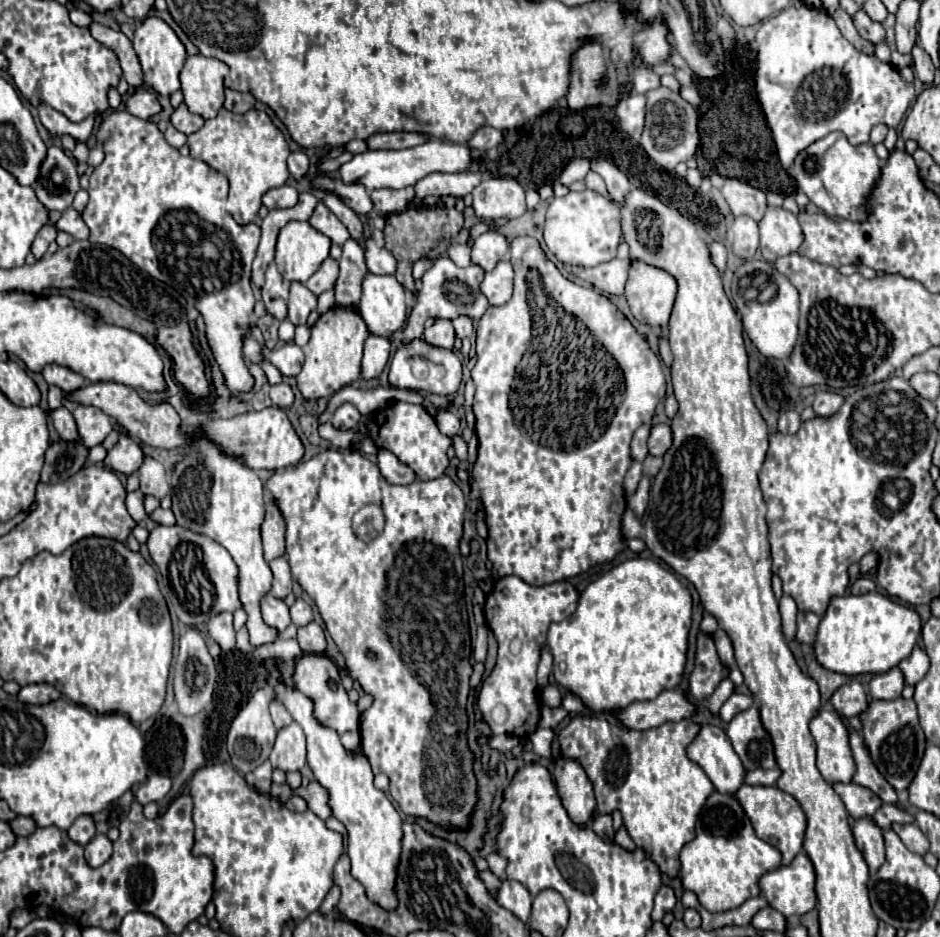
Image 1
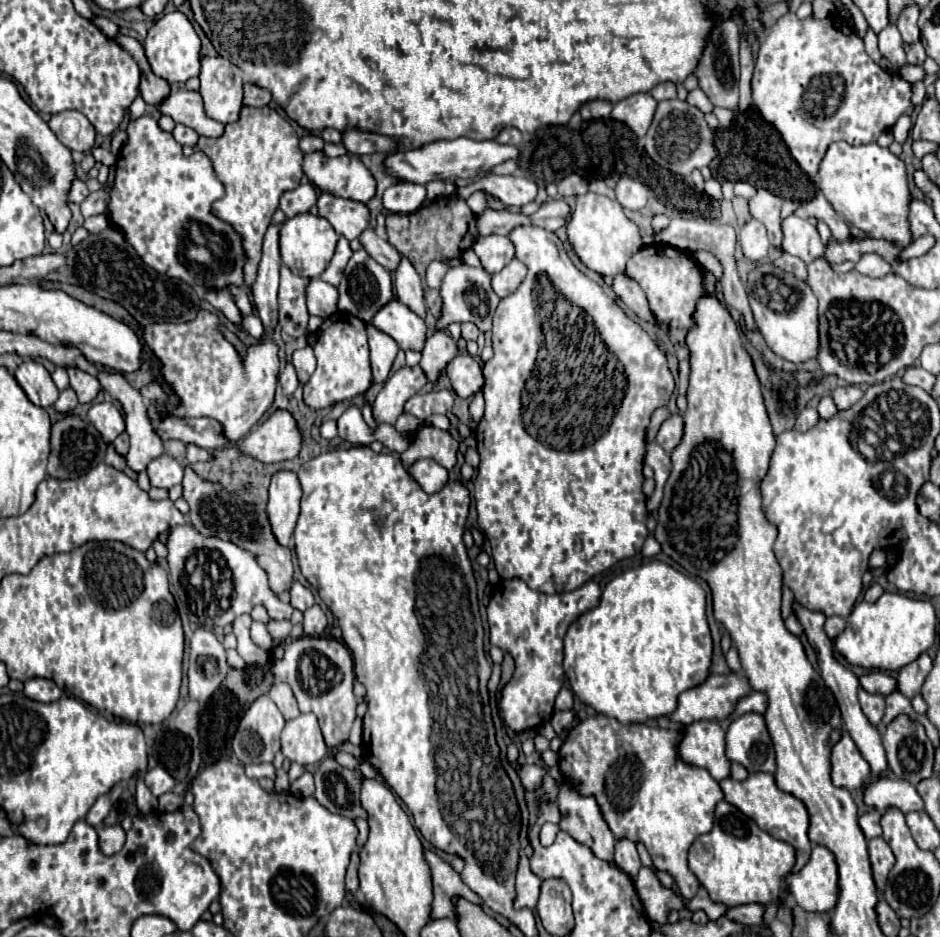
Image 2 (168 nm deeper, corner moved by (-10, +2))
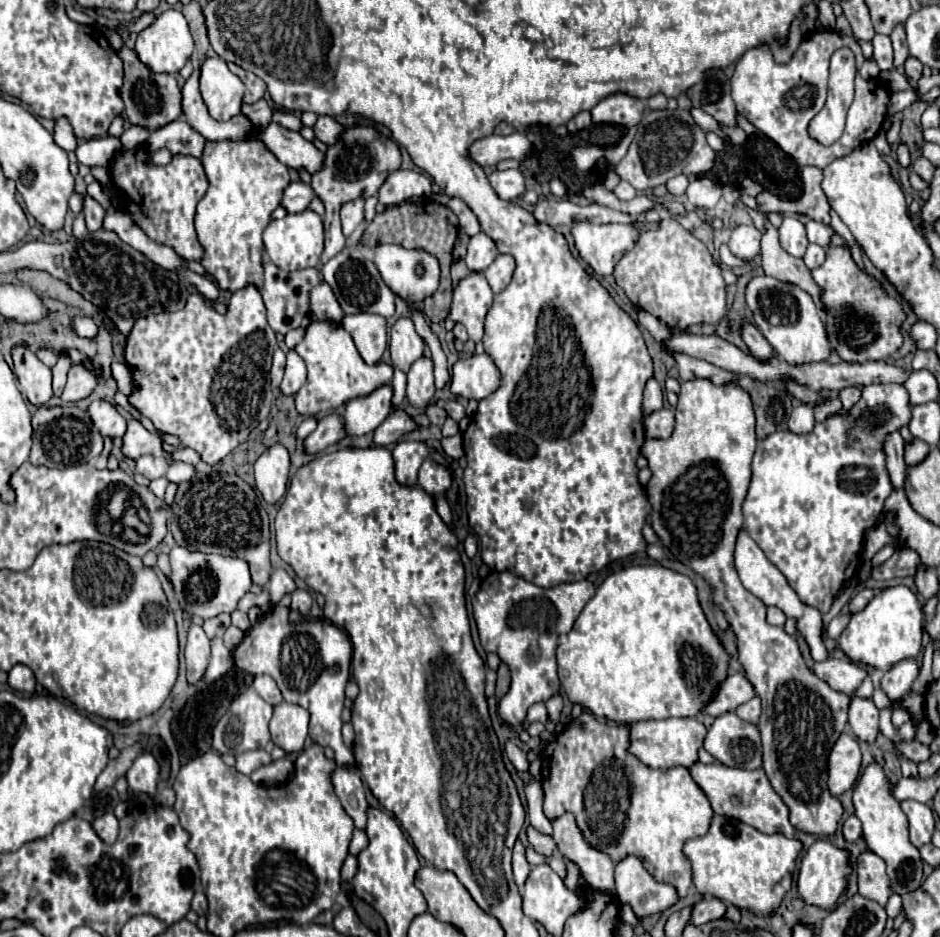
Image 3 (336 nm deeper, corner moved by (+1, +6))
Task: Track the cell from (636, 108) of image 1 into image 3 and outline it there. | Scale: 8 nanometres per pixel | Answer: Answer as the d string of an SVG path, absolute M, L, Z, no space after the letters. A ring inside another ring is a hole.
M617 93L601 99L591 109L591 117L593 117L593 123L617 123L623 127L633 127L641 121L643 109L645 105L641 99Z

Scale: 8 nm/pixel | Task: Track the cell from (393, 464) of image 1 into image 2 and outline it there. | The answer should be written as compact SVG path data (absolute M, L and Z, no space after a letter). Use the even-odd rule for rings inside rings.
M420 459L416 463L412 463L408 469L410 477L426 491L426 493L436 493L444 487L444 483L448 481L448 471L444 477L444 467L438 465L432 459Z

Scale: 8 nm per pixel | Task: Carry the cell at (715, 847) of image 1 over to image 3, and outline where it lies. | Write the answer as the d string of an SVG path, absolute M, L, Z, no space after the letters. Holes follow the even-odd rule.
M713 815L709 831L703 837L689 839L685 843L683 851L693 863L693 883L701 895L717 897L725 903L739 907L739 909L747 909L747 911L755 913L757 917L765 917L765 915L771 915L779 909L785 893L791 889L795 861L797 861L797 855L801 849L803 849L803 845L799 839L789 839L781 833L765 835L765 833L759 833L757 829L753 829L741 821L727 819L723 815Z

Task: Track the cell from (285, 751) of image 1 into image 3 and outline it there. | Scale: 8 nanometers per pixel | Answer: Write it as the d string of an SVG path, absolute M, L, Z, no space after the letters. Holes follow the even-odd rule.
M279 703L273 707L273 717L269 721L271 741L285 749L285 753L299 753L307 739L307 725L309 725L309 711L301 705L293 703Z

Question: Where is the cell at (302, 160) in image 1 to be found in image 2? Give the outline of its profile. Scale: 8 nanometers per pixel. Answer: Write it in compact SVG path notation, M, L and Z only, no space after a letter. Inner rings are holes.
M306 135L306 137L300 139L300 151L302 151L304 155L316 153L316 151L320 151L322 147L324 147L324 141L322 141L322 137L318 137L318 135Z

